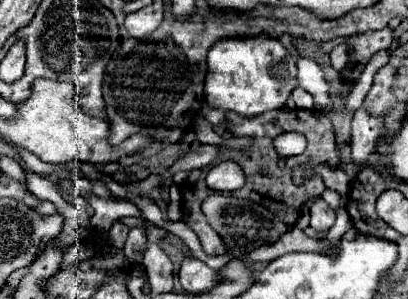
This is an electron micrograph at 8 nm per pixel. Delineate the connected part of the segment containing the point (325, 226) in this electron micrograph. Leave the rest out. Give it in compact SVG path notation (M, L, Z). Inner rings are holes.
M320 197L314 199L314 205L310 209L310 225L312 225L312 229L318 231L318 233L326 233L334 225L334 221L336 221L334 209L330 209L328 203L322 201Z

